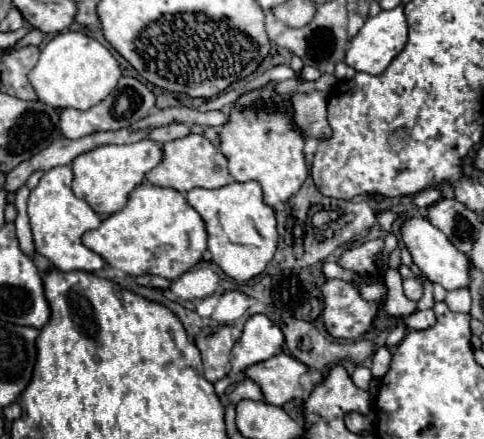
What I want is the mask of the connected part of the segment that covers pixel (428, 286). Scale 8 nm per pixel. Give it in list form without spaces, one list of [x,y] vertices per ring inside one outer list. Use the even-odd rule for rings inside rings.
[[[429,280],[425,281],[423,284],[423,296],[417,302],[418,310],[426,310],[433,308],[435,303],[433,298],[433,283]]]

